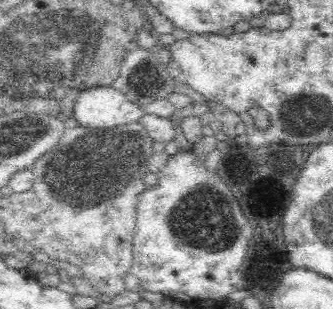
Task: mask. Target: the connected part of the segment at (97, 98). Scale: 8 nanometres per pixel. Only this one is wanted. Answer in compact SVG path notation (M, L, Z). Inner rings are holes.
M96 86L80 93L70 113L70 124L86 129L114 129L133 124L144 115L142 107L109 86Z

